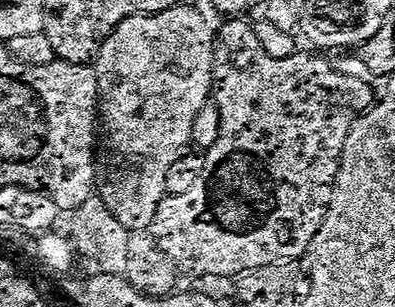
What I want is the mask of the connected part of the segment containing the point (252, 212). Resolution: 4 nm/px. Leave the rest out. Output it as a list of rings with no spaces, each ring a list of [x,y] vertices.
[[[228,20],[223,24],[217,25],[214,30],[214,41],[212,44],[212,60],[210,63],[210,102],[215,106],[218,112],[218,140],[214,144],[214,148],[210,148],[206,151],[204,156],[204,163],[202,164],[202,176],[198,176],[198,181],[194,183],[194,188],[190,188],[190,192],[186,196],[174,196],[173,198],[165,198],[164,203],[158,208],[158,212],[154,216],[152,225],[150,227],[154,241],[158,246],[158,252],[162,252],[162,256],[166,256],[166,260],[170,264],[170,268],[177,275],[185,274],[188,278],[229,278],[229,280],[235,279],[242,274],[248,274],[254,268],[259,266],[271,266],[273,264],[279,264],[285,260],[299,259],[300,255],[304,254],[308,250],[309,244],[314,240],[314,236],[318,236],[318,228],[322,228],[322,220],[326,220],[326,216],[330,212],[330,204],[332,203],[332,197],[336,191],[336,179],[340,177],[340,161],[344,155],[344,145],[348,142],[348,135],[352,133],[356,128],[358,116],[365,113],[368,102],[368,82],[351,66],[348,62],[343,62],[341,55],[336,52],[329,52],[327,50],[321,50],[319,48],[313,49],[312,54],[303,54],[303,52],[297,52],[289,56],[288,59],[274,59],[270,52],[267,52],[258,44],[256,40],[256,34],[251,30],[249,23],[244,20]]]

